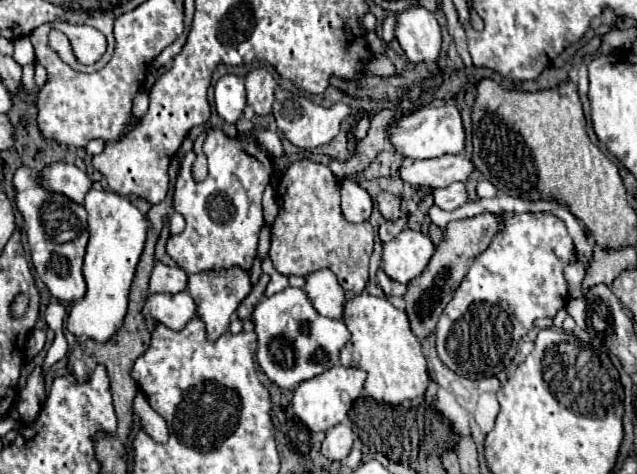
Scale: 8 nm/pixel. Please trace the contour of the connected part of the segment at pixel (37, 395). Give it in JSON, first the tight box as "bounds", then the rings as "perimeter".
{"bounds":[17,368,45,422],"perimeter":[[[35,368],[35,372],[29,376],[25,390],[19,392],[17,412],[23,422],[33,422],[39,416],[41,404],[45,400],[45,384],[41,378],[41,370]]]}

